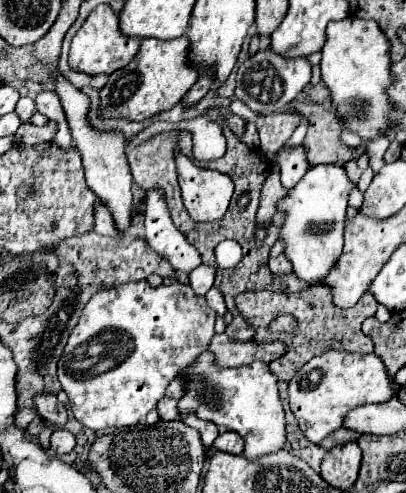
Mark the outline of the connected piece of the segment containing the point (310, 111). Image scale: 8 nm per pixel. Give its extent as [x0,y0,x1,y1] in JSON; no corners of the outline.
[290,101,364,165]

